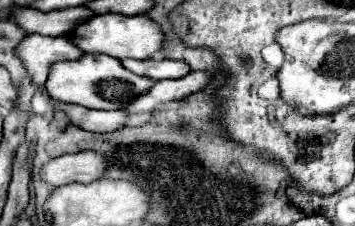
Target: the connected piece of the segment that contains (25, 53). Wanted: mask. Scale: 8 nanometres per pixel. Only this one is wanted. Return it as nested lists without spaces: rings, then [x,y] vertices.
[[[28,35],[18,45],[18,57],[26,65],[32,81],[36,85],[44,85],[50,73],[50,67],[56,61],[80,59],[84,51],[68,37],[44,37],[44,35]]]

